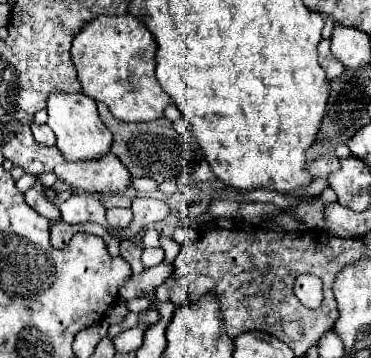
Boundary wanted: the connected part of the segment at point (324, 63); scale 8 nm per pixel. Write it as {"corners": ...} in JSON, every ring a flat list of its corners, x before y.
{"corners":[[321,41,321,43,319,43,319,65,325,69,325,73,327,73,329,79,339,77,339,75,343,73,343,69,345,69,343,63,337,61,337,59,331,55,331,51,329,51,329,41]]}

